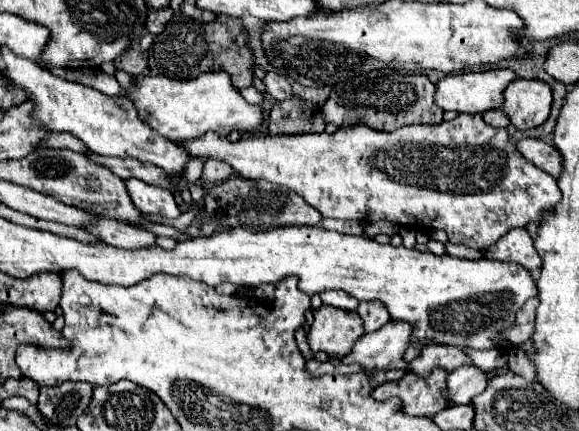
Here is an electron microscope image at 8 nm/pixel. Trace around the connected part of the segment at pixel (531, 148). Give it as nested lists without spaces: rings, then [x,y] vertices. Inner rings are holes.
[[[520,139],[516,143],[516,149],[522,153],[524,159],[534,163],[538,169],[546,171],[548,175],[552,175],[552,177],[560,175],[562,157],[552,145],[540,141],[540,139]]]

